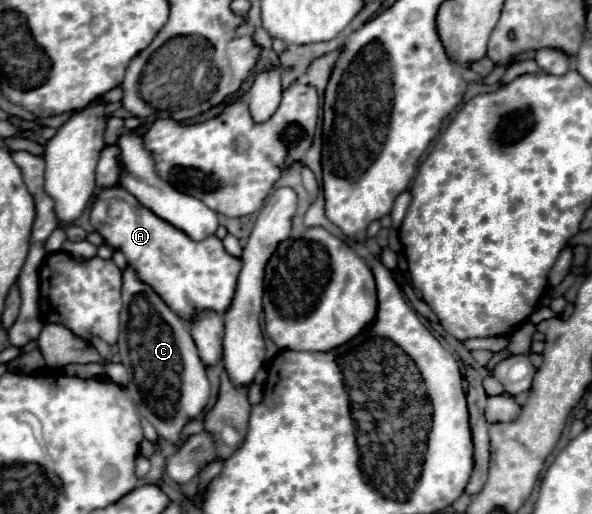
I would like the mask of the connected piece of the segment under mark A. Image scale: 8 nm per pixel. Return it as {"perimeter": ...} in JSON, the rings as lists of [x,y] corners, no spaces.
{"perimeter":[[[122,186],[104,188],[98,194],[90,212],[90,222],[102,234],[106,244],[126,256],[138,280],[154,288],[168,308],[174,310],[186,324],[192,324],[192,320],[204,310],[224,314],[230,308],[242,258],[230,256],[220,238],[188,238],[180,228],[158,218],[150,208],[142,206]]]}

